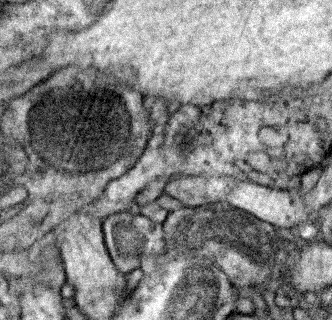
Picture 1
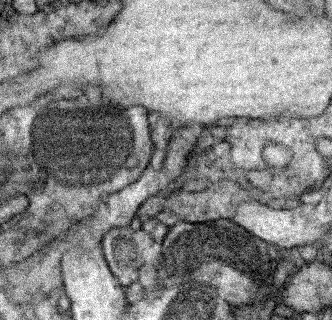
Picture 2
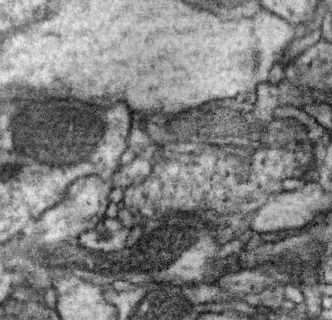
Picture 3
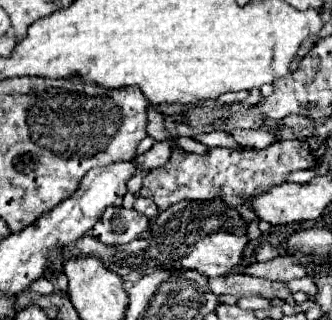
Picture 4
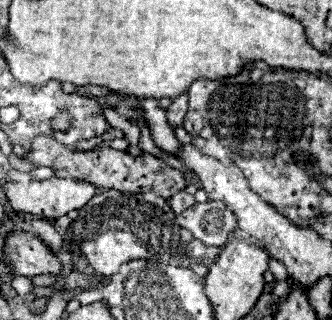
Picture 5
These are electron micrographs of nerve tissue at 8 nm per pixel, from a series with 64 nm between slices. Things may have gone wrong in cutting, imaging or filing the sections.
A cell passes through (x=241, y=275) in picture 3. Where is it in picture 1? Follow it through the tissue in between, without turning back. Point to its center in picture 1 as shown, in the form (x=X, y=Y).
(x=321, y=265)

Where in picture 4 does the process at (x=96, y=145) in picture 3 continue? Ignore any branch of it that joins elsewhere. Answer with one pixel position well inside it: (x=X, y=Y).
(x=22, y=145)

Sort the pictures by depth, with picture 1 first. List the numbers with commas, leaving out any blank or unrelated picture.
1, 2, 5, 4, 3

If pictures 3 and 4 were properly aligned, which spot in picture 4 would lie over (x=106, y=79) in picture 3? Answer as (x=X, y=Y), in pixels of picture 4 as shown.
(x=122, y=70)

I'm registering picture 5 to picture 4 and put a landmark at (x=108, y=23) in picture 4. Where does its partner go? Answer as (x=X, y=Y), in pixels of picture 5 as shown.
(x=224, y=20)

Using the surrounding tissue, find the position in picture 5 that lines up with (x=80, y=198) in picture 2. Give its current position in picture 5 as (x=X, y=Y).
(x=256, y=169)

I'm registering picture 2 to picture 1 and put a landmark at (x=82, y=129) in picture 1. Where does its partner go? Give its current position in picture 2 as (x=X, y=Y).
(x=86, y=141)

